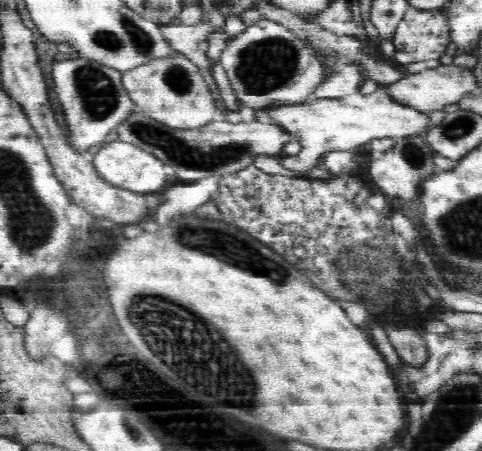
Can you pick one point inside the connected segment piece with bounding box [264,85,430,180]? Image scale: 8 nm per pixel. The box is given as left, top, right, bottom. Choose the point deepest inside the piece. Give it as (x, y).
(321, 125)

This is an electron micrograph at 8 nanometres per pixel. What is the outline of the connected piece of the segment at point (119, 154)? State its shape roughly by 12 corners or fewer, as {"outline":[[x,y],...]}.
{"outline":[[120,140],[90,159],[95,174],[135,193],[171,177],[154,155]]}

